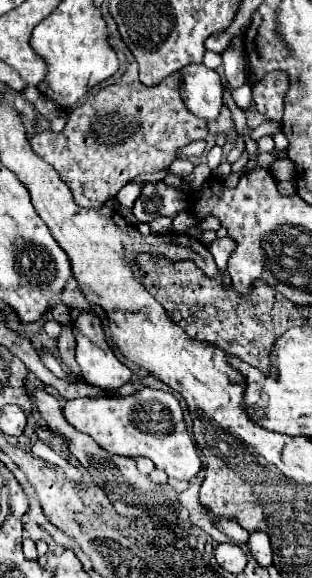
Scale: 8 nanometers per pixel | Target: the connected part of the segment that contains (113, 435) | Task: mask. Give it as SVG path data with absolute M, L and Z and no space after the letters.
M140 388L136 394L124 398L100 396L68 400L64 406L64 418L76 430L90 434L110 454L128 458L146 456L170 478L192 480L202 470L198 448L190 438L182 418L182 406L170 392Z

